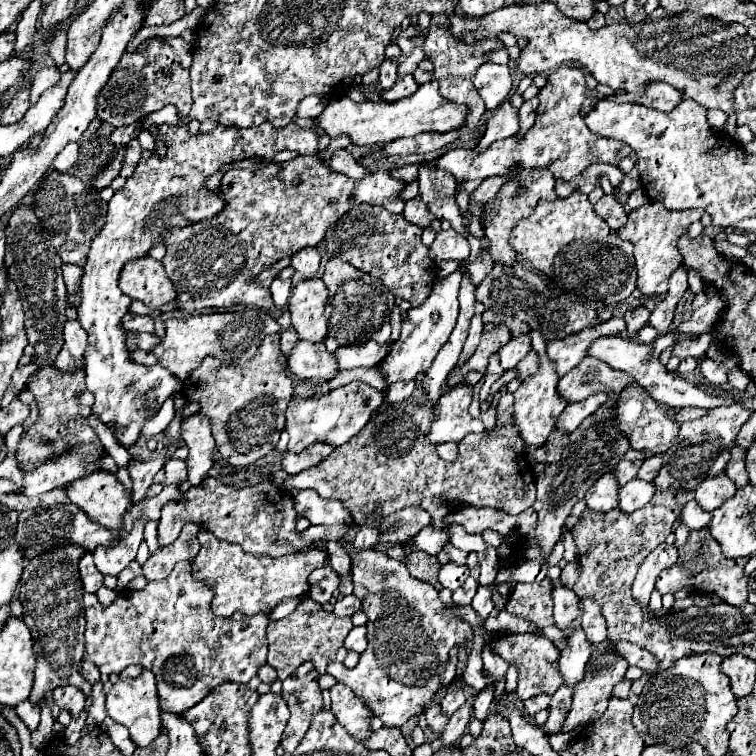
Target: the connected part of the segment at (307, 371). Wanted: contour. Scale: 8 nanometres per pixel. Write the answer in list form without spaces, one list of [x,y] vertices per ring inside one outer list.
[[[298,341],[290,355],[286,357],[288,371],[298,379],[312,379],[318,377],[322,381],[336,375],[336,359],[332,353],[326,351],[324,343],[312,343],[312,341]]]

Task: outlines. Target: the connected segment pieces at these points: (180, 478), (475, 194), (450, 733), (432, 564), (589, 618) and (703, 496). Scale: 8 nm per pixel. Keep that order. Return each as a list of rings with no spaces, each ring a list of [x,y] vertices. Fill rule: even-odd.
[[[170,459],[164,465],[166,485],[182,485],[186,481],[186,463],[180,459]]]
[[[490,177],[490,179],[484,179],[472,193],[470,193],[470,205],[472,203],[486,203],[486,201],[490,201],[496,193],[498,193],[498,189],[502,187],[502,183],[506,181],[506,177]]]
[[[464,703],[464,705],[450,717],[446,729],[442,731],[442,735],[440,735],[440,745],[442,745],[442,747],[458,745],[460,739],[462,739],[462,735],[464,735],[466,729],[468,729],[470,717],[472,717],[472,705],[470,705],[470,703]]]
[[[408,549],[408,559],[406,559],[406,567],[408,571],[426,583],[432,583],[436,589],[440,587],[438,583],[438,571],[440,571],[440,563],[436,557],[424,553],[424,551],[416,551],[416,549]]]
[[[584,599],[584,613],[580,619],[580,625],[588,637],[590,643],[602,643],[606,641],[606,623],[604,617],[600,613],[598,605],[590,605],[592,599]]]
[[[722,473],[710,479],[704,479],[696,489],[696,501],[704,511],[714,511],[720,507],[728,497],[736,493],[736,485]]]

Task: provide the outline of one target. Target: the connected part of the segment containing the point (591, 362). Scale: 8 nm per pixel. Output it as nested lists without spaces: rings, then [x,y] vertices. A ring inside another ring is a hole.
[[[584,357],[576,369],[568,371],[558,381],[558,393],[568,403],[578,403],[596,391],[614,389],[624,383],[624,373],[608,367],[604,361]]]

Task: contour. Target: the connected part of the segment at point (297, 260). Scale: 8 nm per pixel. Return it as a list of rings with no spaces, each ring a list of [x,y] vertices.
[[[304,247],[298,253],[294,253],[290,259],[292,259],[290,265],[294,267],[294,271],[304,279],[314,277],[320,267],[320,253],[314,247]]]

